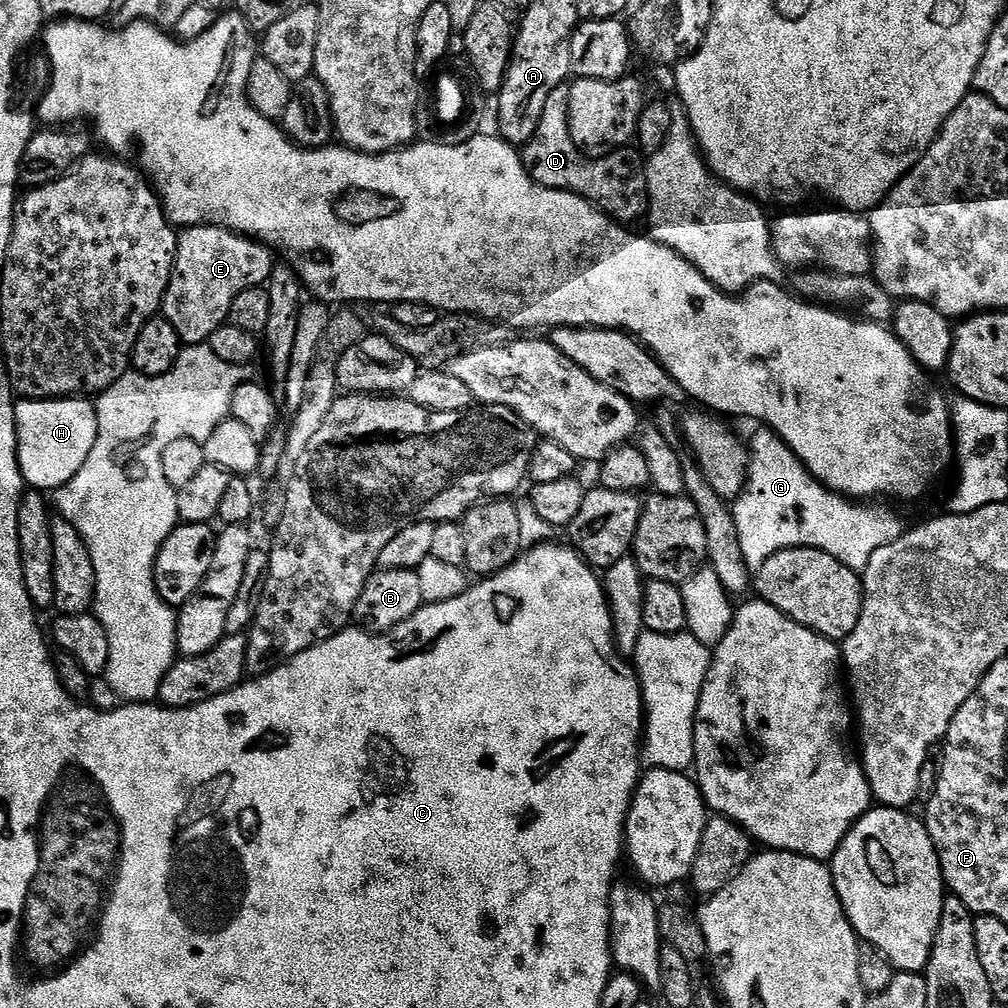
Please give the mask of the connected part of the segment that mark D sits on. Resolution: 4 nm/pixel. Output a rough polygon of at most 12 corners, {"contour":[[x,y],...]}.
{"contour":[[570,87],[546,98],[523,145],[543,188],[573,192],[617,224],[648,210],[643,155],[591,157],[570,134]]}

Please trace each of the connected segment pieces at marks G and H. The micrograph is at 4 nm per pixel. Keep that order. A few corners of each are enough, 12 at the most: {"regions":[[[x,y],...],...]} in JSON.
{"regions":[[[767,426],[731,505],[749,573],[817,548],[863,574],[906,523],[809,474]],[[88,398],[16,400],[16,457],[45,494],[82,470]]]}

